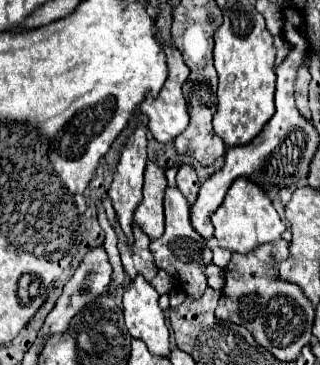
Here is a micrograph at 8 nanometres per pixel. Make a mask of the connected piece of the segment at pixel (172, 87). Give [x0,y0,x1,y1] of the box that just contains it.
[140,43,190,143]

